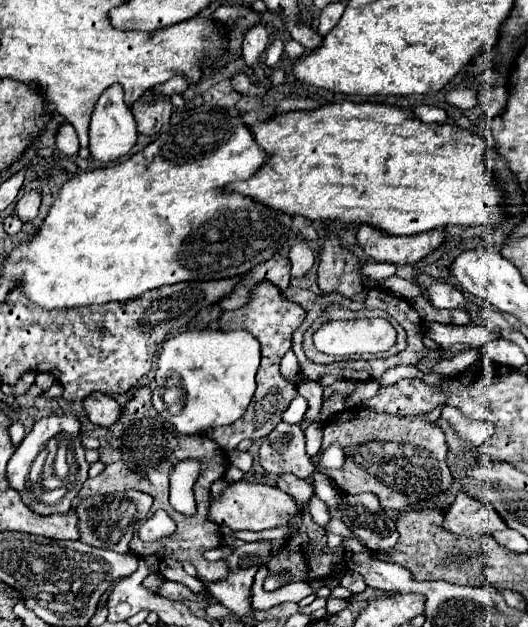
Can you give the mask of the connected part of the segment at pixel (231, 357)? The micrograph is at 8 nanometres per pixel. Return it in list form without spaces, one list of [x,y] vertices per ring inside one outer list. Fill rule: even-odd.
[[[186,330],[168,338],[158,354],[156,378],[154,378],[154,408],[182,434],[206,432],[216,426],[228,426],[236,422],[248,408],[256,390],[256,370],[260,364],[260,342],[246,330]]]

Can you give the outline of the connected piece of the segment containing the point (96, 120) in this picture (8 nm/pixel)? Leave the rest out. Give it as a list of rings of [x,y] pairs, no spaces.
[[[112,86],[108,88],[108,92],[104,92],[96,104],[96,112],[92,114],[92,122],[90,122],[90,154],[94,160],[100,162],[112,162],[118,160],[122,156],[126,156],[132,146],[136,144],[136,122],[132,116],[132,110],[124,104],[124,94],[120,86]]]

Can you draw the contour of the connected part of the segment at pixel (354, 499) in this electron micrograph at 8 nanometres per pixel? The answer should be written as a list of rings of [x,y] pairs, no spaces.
[[[372,492],[340,494],[342,520],[370,550],[388,550],[398,542],[398,532],[392,516],[382,510],[378,496]]]

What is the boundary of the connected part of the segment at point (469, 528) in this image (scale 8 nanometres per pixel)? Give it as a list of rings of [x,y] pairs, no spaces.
[[[464,492],[456,496],[446,512],[444,526],[458,536],[480,536],[508,528],[492,504],[480,502]]]

